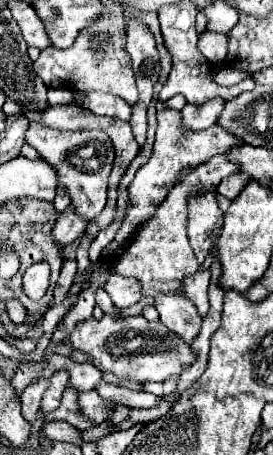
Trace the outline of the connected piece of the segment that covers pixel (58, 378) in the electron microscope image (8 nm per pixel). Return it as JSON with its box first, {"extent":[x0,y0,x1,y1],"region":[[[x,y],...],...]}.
{"extent":[41,370,69,412],"region":[[[59,370],[51,376],[49,388],[45,390],[45,396],[43,396],[43,402],[41,402],[41,412],[51,412],[51,410],[59,408],[59,402],[61,402],[61,396],[63,396],[67,382],[69,382],[67,370]]]}

